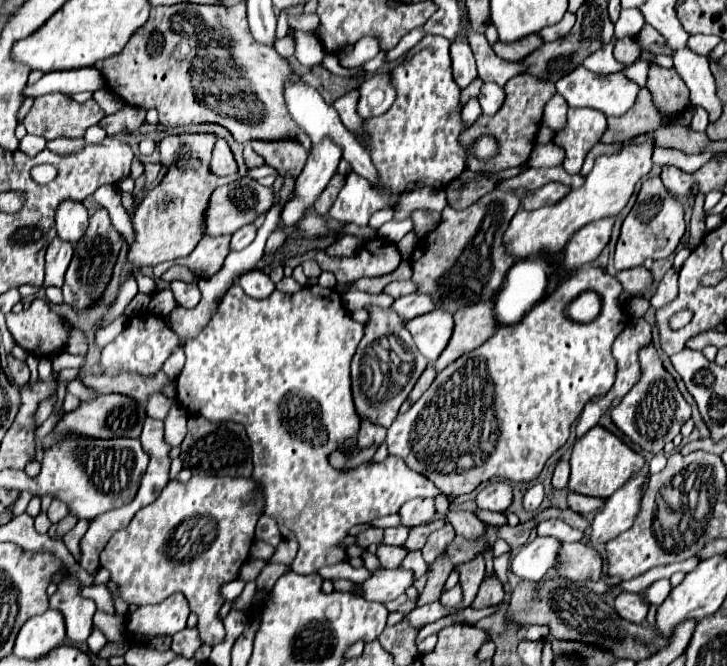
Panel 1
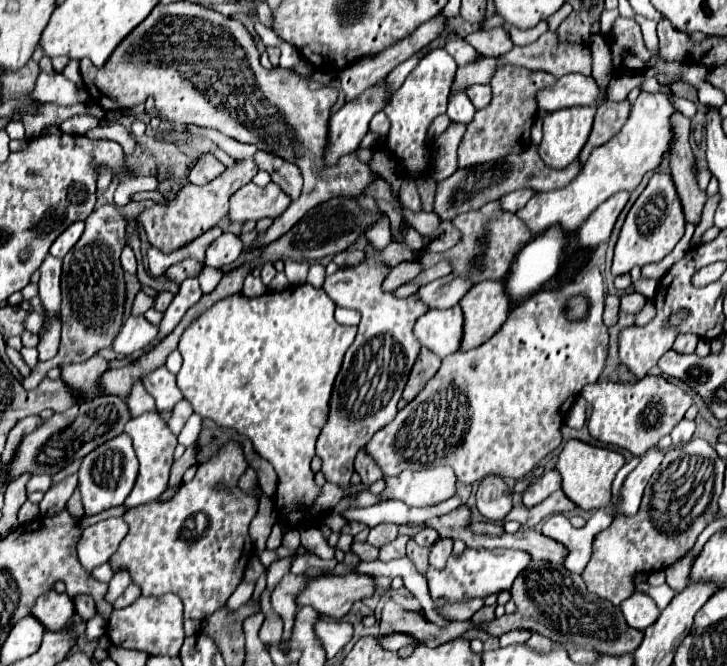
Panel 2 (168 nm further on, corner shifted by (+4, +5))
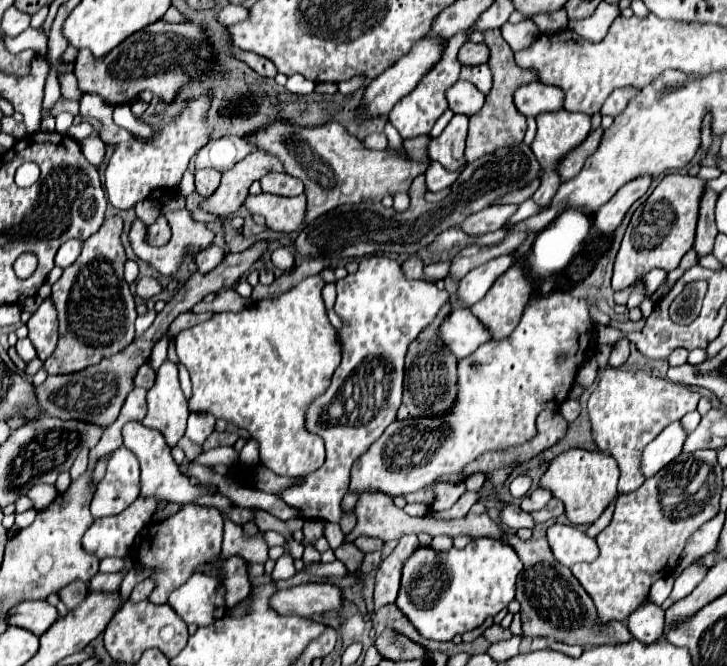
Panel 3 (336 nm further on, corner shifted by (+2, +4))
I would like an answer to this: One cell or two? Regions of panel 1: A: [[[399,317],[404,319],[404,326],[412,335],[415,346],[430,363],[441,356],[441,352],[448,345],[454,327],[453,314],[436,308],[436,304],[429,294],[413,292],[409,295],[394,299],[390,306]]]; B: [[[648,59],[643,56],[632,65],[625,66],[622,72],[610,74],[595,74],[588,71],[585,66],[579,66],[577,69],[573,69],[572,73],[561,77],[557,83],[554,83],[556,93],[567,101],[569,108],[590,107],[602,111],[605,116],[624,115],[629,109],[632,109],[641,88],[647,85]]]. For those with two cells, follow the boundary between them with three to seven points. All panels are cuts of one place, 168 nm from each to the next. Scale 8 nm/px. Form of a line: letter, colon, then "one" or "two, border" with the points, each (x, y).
A: two, border (435, 307), (431, 311), (404, 320)
B: two, border (621, 72), (632, 78), (641, 87)

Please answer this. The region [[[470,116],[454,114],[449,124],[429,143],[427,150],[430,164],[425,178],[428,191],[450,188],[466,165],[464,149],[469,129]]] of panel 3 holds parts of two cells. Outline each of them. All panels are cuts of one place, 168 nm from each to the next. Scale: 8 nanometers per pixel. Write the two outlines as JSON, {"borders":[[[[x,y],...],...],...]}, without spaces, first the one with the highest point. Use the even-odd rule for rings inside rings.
{"borders":[[[[454,114],[449,124],[429,143],[430,160],[440,161],[444,168],[454,171],[464,168],[464,149],[469,129],[470,116]]],[[[430,160],[430,164],[426,169],[425,178],[428,191],[440,191],[450,188],[455,180],[458,179],[460,170],[450,171],[444,168],[440,161]]]]}

